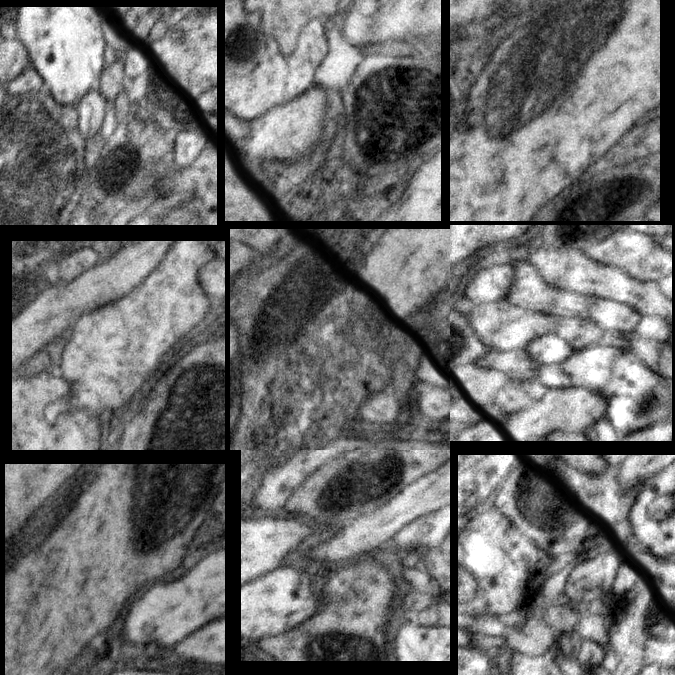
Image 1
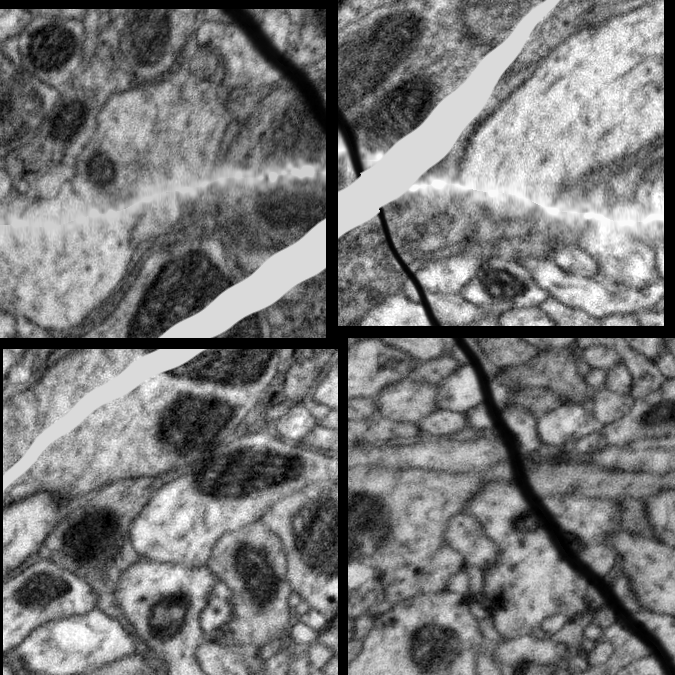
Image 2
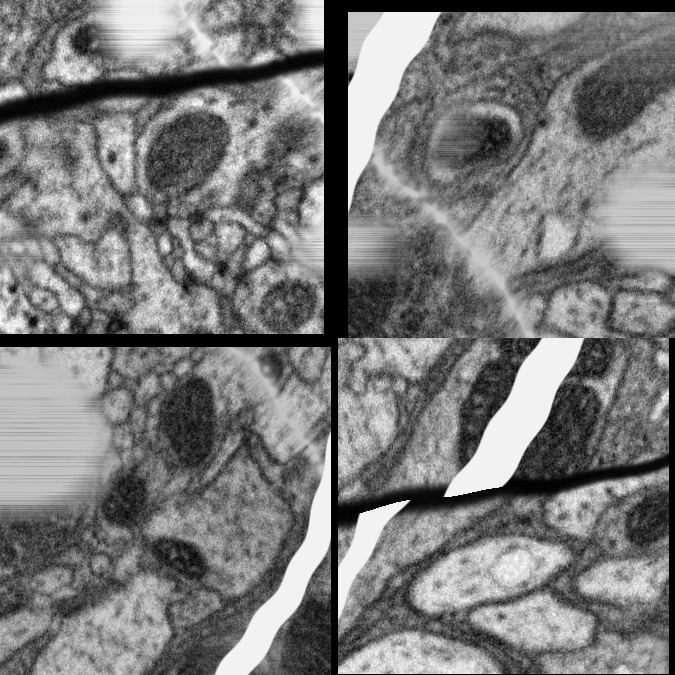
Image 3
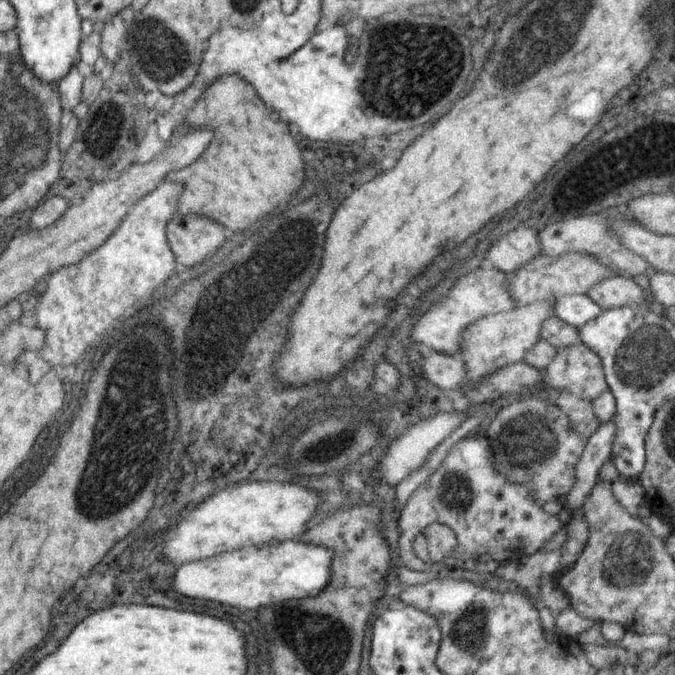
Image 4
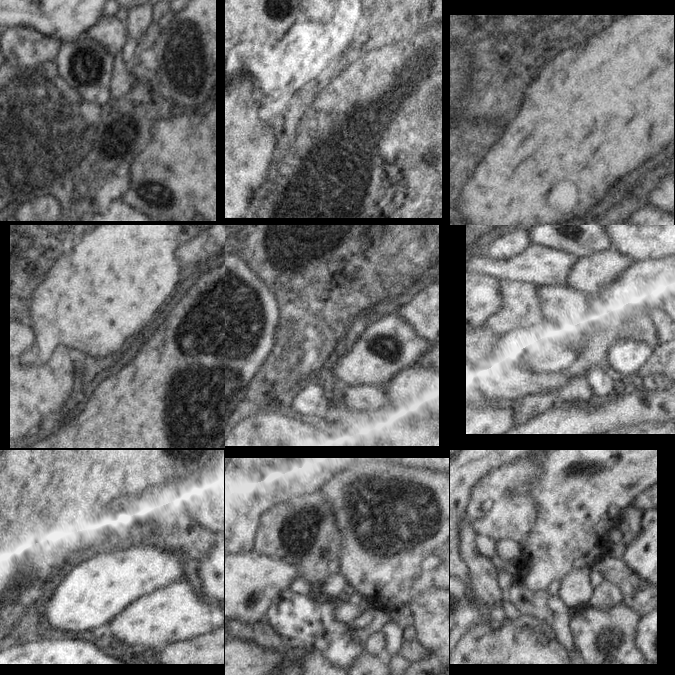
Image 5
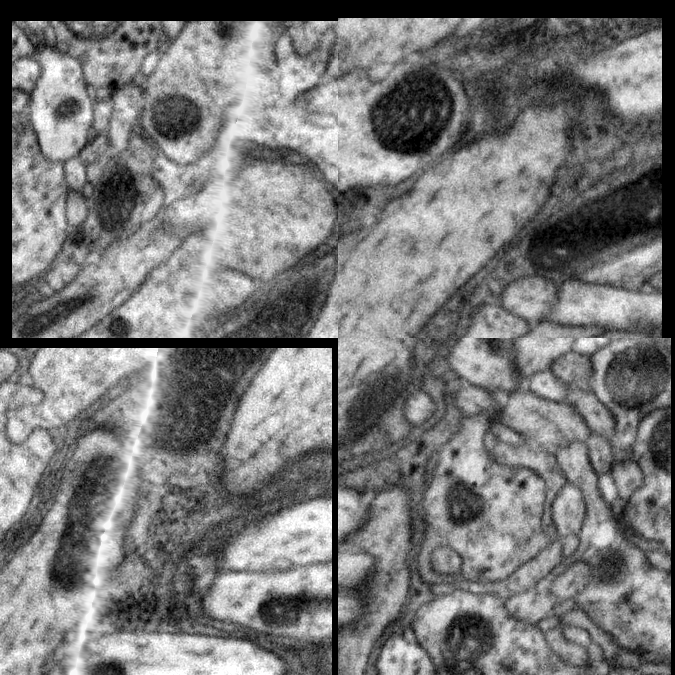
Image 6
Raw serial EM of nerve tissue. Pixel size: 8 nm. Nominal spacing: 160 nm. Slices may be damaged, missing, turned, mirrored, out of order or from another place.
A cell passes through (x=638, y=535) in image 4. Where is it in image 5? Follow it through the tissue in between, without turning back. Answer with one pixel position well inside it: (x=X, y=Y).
(x=600, y=635)

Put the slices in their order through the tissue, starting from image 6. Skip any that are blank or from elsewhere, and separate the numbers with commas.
6, 4, 1, 3, 5, 2

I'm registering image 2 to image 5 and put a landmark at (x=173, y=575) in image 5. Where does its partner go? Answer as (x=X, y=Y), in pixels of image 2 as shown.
(x=113, y=597)

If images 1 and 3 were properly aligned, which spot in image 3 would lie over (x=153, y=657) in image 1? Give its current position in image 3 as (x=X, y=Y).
(x=464, y=618)

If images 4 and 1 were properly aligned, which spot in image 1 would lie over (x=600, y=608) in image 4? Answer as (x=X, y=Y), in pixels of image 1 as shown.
(x=636, y=651)

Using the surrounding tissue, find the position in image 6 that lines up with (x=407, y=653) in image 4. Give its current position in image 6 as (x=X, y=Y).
(x=401, y=668)

